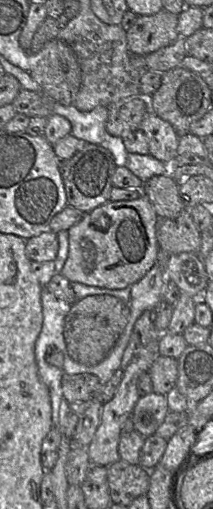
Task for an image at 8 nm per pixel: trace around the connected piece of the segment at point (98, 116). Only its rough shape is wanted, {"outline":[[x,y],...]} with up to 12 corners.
{"outline":[[53,103],[52,113],[70,122],[70,135],[115,147],[106,131],[107,107],[82,112]]}

